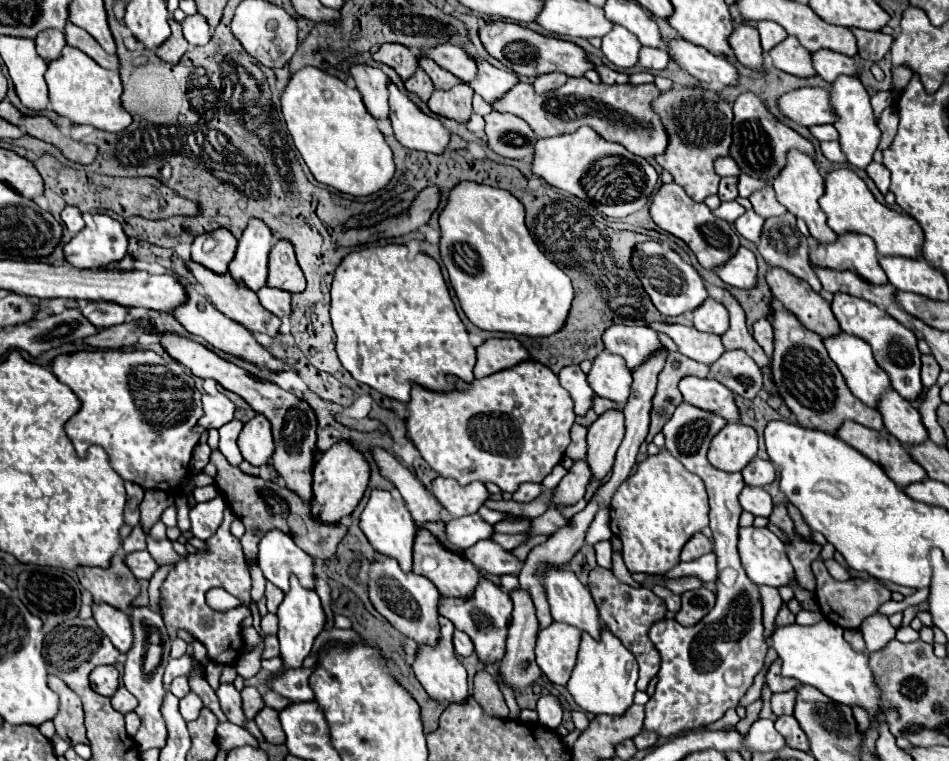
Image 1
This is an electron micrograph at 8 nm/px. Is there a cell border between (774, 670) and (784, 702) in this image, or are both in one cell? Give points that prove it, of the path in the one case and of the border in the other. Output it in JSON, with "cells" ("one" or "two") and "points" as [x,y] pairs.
{"cells":"two","points":[[773,693],[782,693],[788,692],[788,690],[797,689]]}

